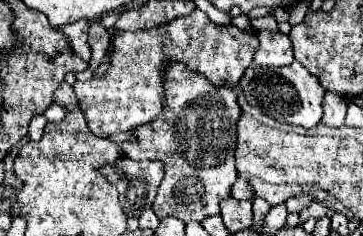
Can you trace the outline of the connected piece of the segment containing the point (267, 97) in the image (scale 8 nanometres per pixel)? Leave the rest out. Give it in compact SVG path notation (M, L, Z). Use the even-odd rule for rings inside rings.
M291 63L287 67L275 69L249 65L249 69L245 69L239 81L239 87L245 93L249 105L257 107L259 111L277 121L301 125L307 129L315 127L321 121L321 99L325 95L325 89L321 87L321 83L317 83L315 75L311 75L305 67L301 67L301 63Z

